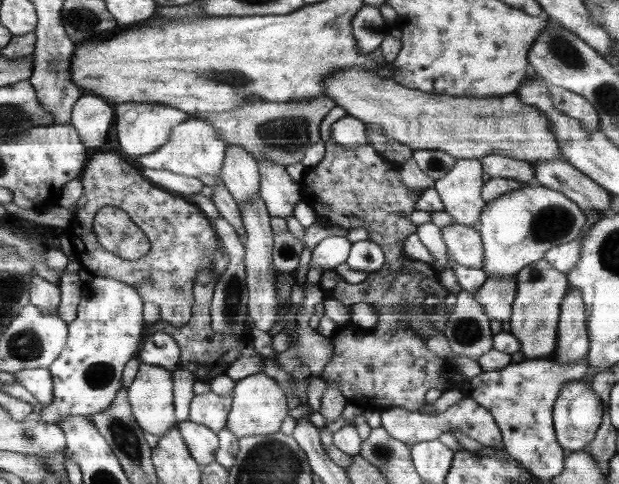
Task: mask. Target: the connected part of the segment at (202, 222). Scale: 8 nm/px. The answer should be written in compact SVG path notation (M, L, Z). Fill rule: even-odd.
M117 153L95 155L80 180L87 203L76 211L70 236L74 257L81 267L95 277L119 279L131 284L141 293L143 301L151 301L159 306L162 320L175 327L185 326L193 317L194 283L201 269L214 265L216 259L224 254L219 251L218 234L211 227L209 219L201 213L199 207L153 187L129 165L129 161L125 163ZM107 206L126 211L142 228L151 243L150 250L142 258L135 261L123 259L97 242L93 232L93 218L99 209Z

